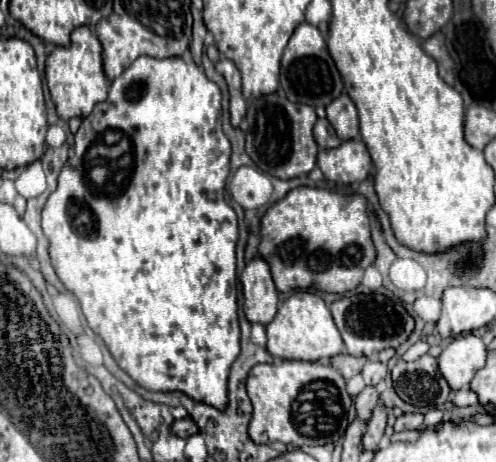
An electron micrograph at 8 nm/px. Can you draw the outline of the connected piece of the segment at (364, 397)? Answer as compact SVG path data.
M374 386L364 388L364 390L356 396L356 400L354 400L354 406L356 406L356 414L358 414L358 418L364 420L364 422L368 422L370 416L372 416L374 406L378 404L378 400L380 400L380 398L378 398L378 392L376 392Z

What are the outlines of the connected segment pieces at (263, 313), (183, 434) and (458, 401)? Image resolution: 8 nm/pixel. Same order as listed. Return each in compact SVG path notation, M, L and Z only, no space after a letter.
M252 258L242 276L242 292L244 292L244 312L246 318L254 324L270 324L276 316L278 308L278 290L272 282L270 266L264 258Z
M182 418L182 420L174 420L172 432L180 438L190 438L192 434L198 434L198 426L192 418Z
M460 388L454 392L454 398L450 402L454 406L472 406L472 404L478 404L478 398L470 388Z

